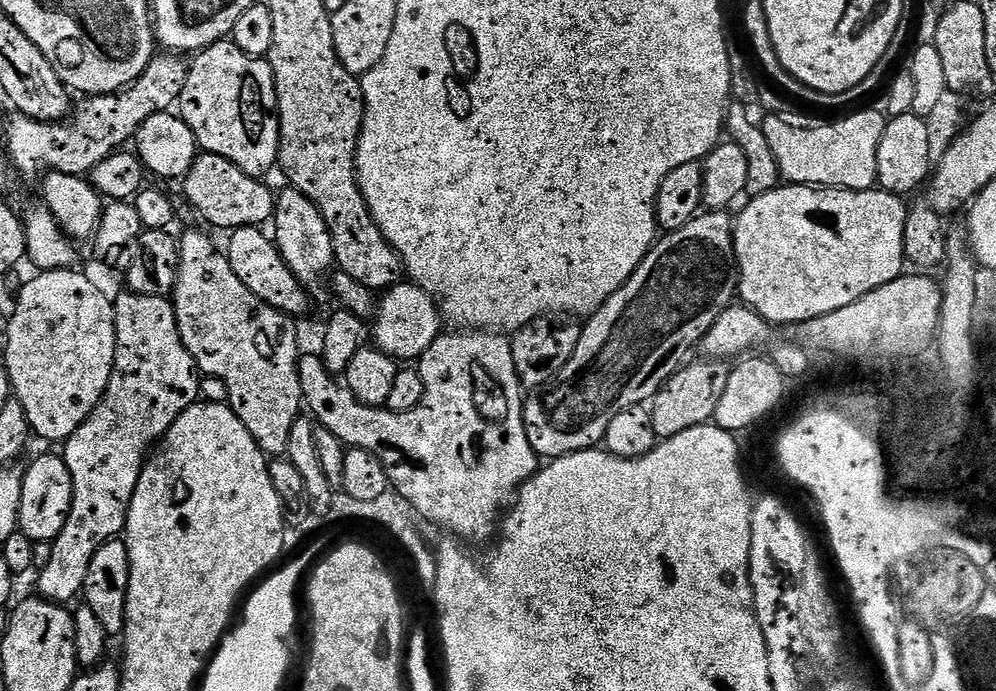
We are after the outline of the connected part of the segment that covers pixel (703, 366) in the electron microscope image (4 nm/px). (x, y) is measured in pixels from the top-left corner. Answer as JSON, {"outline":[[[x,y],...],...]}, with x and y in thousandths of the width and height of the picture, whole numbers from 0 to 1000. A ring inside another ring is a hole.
{"outline":[[[703,518],[700,527],[688,525],[662,562],[653,580],[657,628],[663,637],[672,637],[697,616],[712,612],[721,593],[721,582],[729,564],[732,528],[725,521]]]}

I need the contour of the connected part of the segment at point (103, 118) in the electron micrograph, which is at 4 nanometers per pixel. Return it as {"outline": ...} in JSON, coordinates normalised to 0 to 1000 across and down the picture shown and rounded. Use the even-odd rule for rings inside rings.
{"outline":[[[158,78],[130,127],[112,133],[109,139],[84,139],[81,151],[75,152],[74,166],[68,174],[72,181],[72,185],[68,185],[68,203],[64,203],[60,191],[44,191],[44,185],[32,185],[30,169],[9,166],[8,172],[16,191],[12,191],[12,216],[8,220],[16,220],[16,234],[36,234],[40,208],[48,208],[48,234],[60,232],[58,243],[61,249],[87,256],[107,226],[121,219],[128,210],[124,207],[128,203],[130,207],[136,198],[147,171],[155,171],[155,165],[178,155],[187,123],[190,94],[184,80]],[[24,185],[28,185],[28,191],[24,191]]]}

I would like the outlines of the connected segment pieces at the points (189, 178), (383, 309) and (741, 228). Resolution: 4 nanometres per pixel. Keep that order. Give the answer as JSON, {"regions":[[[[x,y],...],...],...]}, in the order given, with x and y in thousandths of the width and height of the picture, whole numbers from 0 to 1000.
{"regions":[[[[205,220],[198,224],[191,246],[183,258],[185,284],[189,295],[209,324],[217,330],[256,330],[274,317],[277,284],[265,268],[264,259],[247,252],[235,234],[217,221]]],[[[403,408],[381,430],[377,452],[377,502],[399,524],[418,524],[422,514],[444,485],[444,459],[438,438],[418,411]]],[[[791,266],[773,275],[764,284],[756,284],[750,292],[752,295],[744,304],[743,314],[741,311],[738,314],[735,333],[737,356],[739,357],[741,428],[750,444],[756,446],[766,463],[770,463],[772,470],[807,467],[810,470],[837,449],[845,449],[845,443],[853,443],[853,437],[861,437],[861,431],[873,425],[873,420],[882,420],[882,414],[890,414],[894,408],[898,408],[909,392],[908,329],[910,327],[913,297],[896,278],[887,275],[858,278],[852,272],[824,272],[809,266]]]]}

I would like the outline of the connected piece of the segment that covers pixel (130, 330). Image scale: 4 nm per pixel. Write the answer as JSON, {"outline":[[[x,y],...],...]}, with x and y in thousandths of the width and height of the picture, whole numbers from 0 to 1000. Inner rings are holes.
{"outline":[[[128,420],[121,421],[122,425],[119,430],[118,427],[115,430],[114,434],[114,444],[116,449],[116,511],[114,512],[114,530],[112,531],[112,540],[110,541],[110,553],[106,559],[106,564],[104,566],[104,573],[102,577],[100,577],[100,585],[97,588],[96,592],[94,592],[91,599],[88,602],[87,608],[84,609],[84,615],[77,622],[73,631],[69,631],[66,641],[63,644],[62,650],[62,658],[64,661],[64,667],[66,669],[66,674],[70,680],[70,692],[72,693],[72,731],[70,732],[70,744],[66,750],[66,761],[62,761],[62,767],[57,773],[55,781],[51,783],[52,790],[52,800],[50,802],[50,813],[46,813],[46,819],[42,823],[39,823],[38,832],[40,834],[36,839],[36,845],[38,849],[40,849],[39,861],[43,864],[45,868],[51,868],[53,874],[59,874],[61,877],[67,876],[69,871],[67,868],[72,868],[81,861],[84,854],[84,844],[86,842],[86,831],[90,825],[90,813],[94,808],[94,802],[98,802],[98,796],[100,795],[105,784],[108,781],[115,781],[117,777],[123,771],[124,767],[124,758],[127,754],[129,754],[129,734],[131,732],[131,726],[133,725],[133,716],[135,715],[135,709],[139,703],[139,692],[141,690],[141,682],[144,680],[145,673],[147,670],[147,661],[150,658],[149,647],[156,644],[158,638],[160,638],[167,627],[169,625],[169,619],[176,611],[176,608],[179,605],[179,599],[183,599],[185,595],[187,595],[190,588],[192,588],[195,583],[198,583],[199,575],[201,572],[201,551],[202,546],[199,543],[199,534],[197,531],[197,525],[195,524],[195,518],[192,515],[192,512],[189,511],[187,507],[187,501],[183,495],[183,489],[181,488],[181,479],[179,478],[179,466],[177,465],[177,449],[173,443],[172,433],[166,431],[164,428],[148,428],[147,425],[139,425],[138,423],[130,423]]]}

